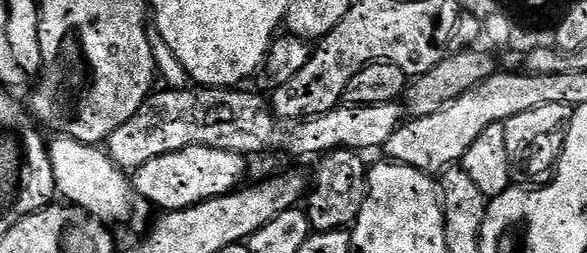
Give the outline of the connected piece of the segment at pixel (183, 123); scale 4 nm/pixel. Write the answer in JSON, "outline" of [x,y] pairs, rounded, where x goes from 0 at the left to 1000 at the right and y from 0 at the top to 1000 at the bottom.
{"outline":[[[322,336],[313,352],[273,352],[262,356],[249,391],[247,407],[230,447],[230,462],[223,462],[223,478],[210,478],[210,494],[203,494],[203,510],[196,510],[196,526],[189,526],[182,553],[182,609],[193,632],[193,648],[204,660],[215,684],[225,684],[237,672],[244,652],[250,652],[250,636],[257,636],[264,621],[278,621],[284,605],[298,605],[313,581],[358,581],[359,589],[387,589],[394,605],[407,605],[419,621],[438,613],[443,597],[487,597],[492,613],[537,613],[535,621],[549,621],[562,597],[588,585],[595,597],[624,605],[622,597],[635,597],[654,585],[656,561],[666,542],[666,526],[673,526],[673,510],[680,510],[687,482],[687,423],[681,403],[654,407],[652,415],[612,415],[610,407],[588,407],[576,415],[571,431],[564,431],[549,455],[538,455],[528,470],[477,470],[467,447],[460,395],[450,372],[431,360],[411,360],[417,352],[399,352],[394,344],[344,344],[341,336]]]}

